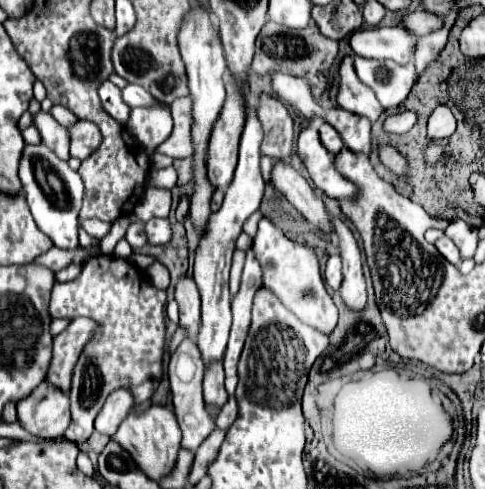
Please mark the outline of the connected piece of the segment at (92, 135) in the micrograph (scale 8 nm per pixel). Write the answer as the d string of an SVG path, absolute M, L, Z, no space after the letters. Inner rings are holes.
M80 121L76 129L70 129L70 155L86 159L98 149L102 141L100 129L92 121Z

